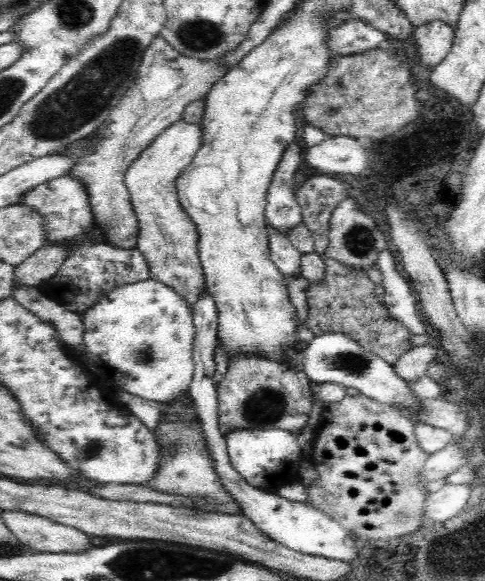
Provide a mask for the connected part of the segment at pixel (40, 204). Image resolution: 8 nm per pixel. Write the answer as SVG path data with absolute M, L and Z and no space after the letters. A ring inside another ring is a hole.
M66 175L44 182L32 188L28 194L24 194L19 204L46 216L46 243L66 244L66 246L71 244L69 248L71 251L58 272L48 279L49 285L45 289L46 294L64 309L82 315L86 310L92 309L104 294L115 290L116 286L150 279L146 259L137 248L126 250L119 246L111 246L107 242L89 240L95 221L88 191L84 183L80 183L80 179ZM60 287L68 290L66 296L60 296L58 292Z

